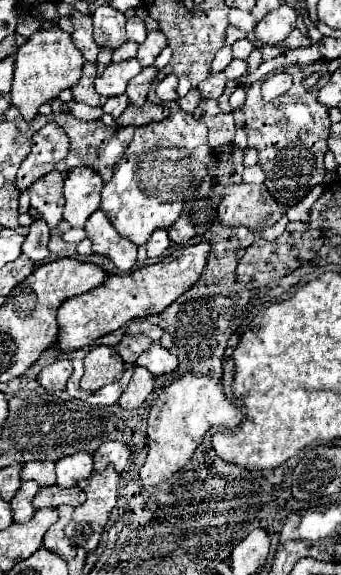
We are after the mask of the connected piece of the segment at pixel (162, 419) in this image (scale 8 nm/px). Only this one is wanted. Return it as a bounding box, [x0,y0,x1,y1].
[140,372,244,486]

